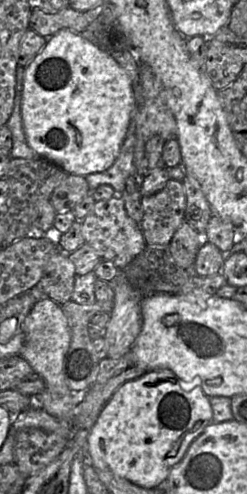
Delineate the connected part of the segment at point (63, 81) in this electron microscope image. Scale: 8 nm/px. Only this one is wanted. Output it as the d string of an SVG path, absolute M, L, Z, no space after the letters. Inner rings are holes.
M61 29L52 35L52 37L46 38L46 43L43 49L25 68L21 113L28 145L39 155L39 157L57 164L68 174L87 176L92 173L104 172L114 164L120 153L121 146L132 118L132 112L135 108L135 97L130 77L127 72L112 58L109 52L82 37L81 33L68 29Z

